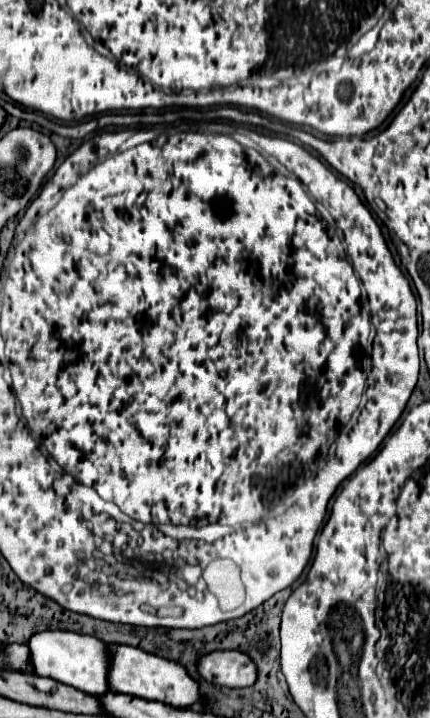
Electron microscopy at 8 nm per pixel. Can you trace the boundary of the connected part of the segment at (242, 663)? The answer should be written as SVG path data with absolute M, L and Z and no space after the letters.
M214 651L200 659L200 675L222 687L250 687L256 681L256 663L242 651Z

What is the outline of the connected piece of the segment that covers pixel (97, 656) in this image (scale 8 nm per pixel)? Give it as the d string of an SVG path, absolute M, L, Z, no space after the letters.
M42 631L32 635L28 641L32 651L32 663L36 675L56 679L64 685L76 687L88 695L106 695L108 687L108 667L110 667L110 647L92 637L92 635L78 635L72 631Z

